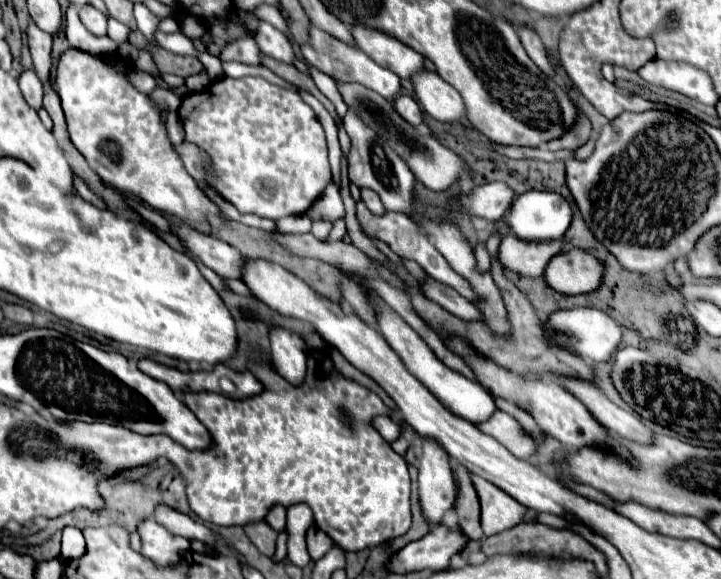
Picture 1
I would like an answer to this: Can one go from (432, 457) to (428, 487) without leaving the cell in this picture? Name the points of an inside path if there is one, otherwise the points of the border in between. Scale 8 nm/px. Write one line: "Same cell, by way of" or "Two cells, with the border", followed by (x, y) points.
Same cell, by way of (438, 478)

